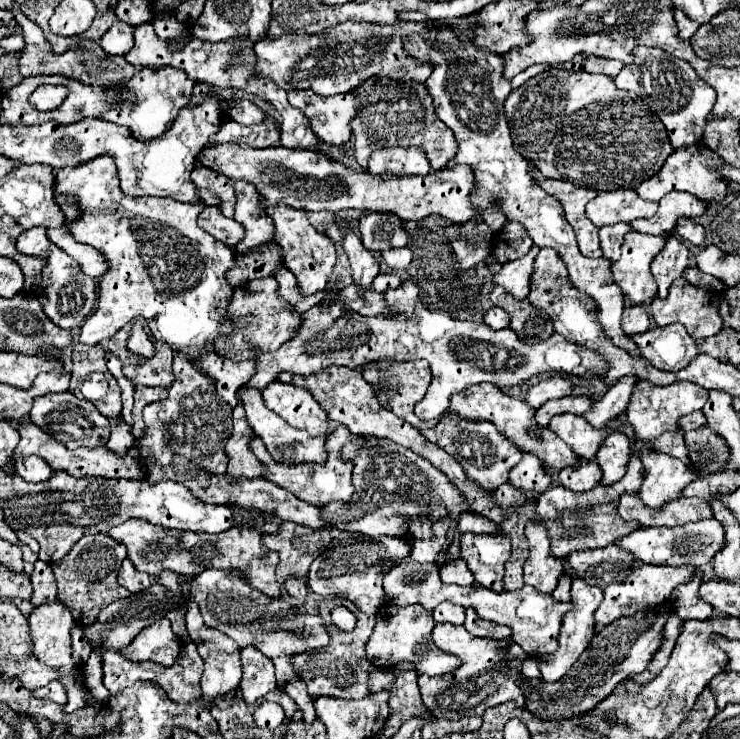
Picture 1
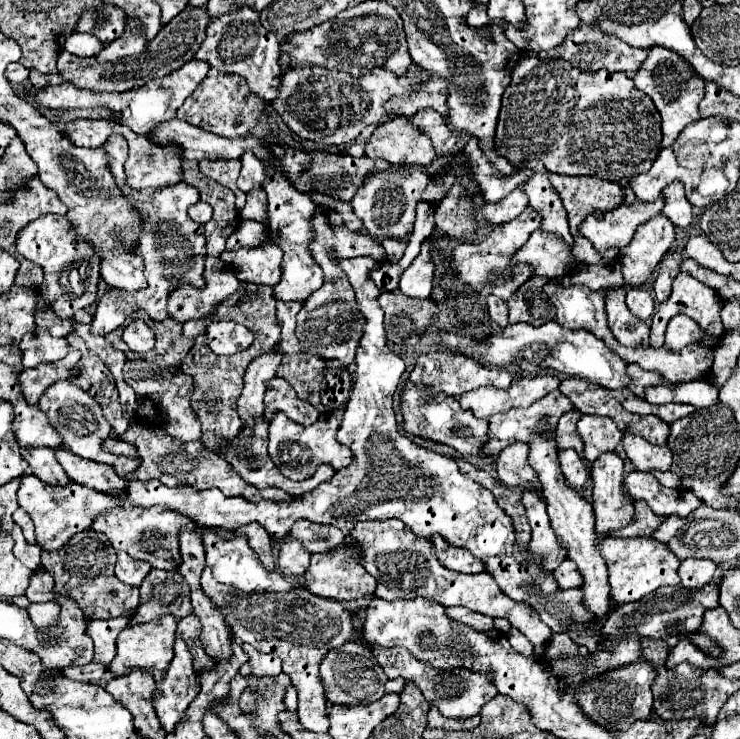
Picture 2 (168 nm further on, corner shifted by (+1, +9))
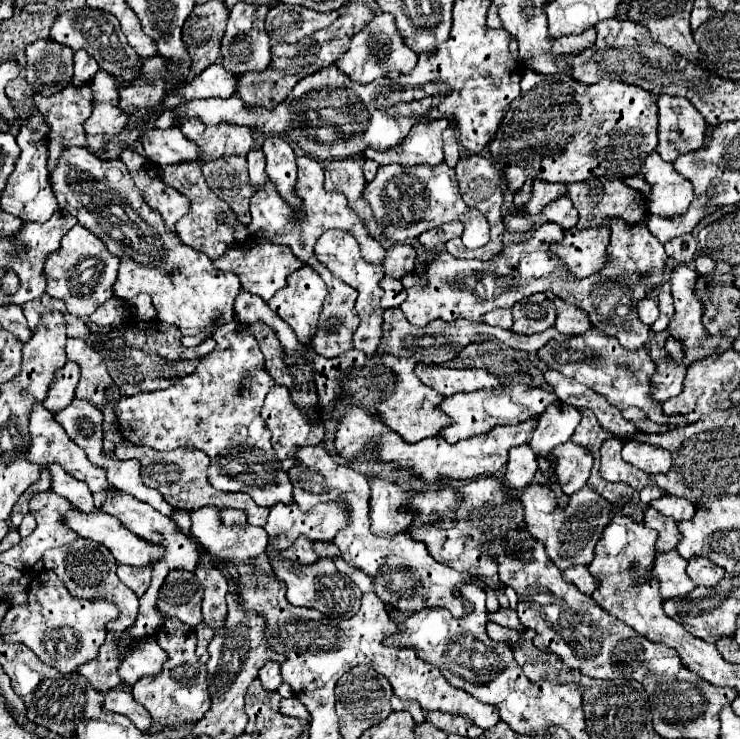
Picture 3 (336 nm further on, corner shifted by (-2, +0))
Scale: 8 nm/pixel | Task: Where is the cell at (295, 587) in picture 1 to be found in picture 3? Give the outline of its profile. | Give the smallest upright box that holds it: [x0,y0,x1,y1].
[279,537,317,565]

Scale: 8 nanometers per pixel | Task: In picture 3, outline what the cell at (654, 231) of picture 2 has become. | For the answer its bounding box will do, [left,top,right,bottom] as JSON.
[647,199,707,243]

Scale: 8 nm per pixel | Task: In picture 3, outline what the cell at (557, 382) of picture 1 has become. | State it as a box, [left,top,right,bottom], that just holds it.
[439,385,557,443]

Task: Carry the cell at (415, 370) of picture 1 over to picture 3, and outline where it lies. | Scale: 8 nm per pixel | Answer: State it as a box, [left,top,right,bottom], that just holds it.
[417,367,501,397]

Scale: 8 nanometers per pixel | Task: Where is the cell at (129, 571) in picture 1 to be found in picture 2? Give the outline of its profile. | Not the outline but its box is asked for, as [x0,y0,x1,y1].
[114,552,150,586]

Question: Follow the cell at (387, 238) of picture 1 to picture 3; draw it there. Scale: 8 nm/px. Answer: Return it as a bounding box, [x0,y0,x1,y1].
[363,163,489,249]

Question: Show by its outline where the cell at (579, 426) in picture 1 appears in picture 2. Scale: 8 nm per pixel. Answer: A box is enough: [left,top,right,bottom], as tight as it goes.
[578,416,624,462]

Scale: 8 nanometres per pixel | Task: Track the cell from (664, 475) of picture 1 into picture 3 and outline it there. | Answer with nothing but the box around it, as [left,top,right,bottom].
[623,441,671,475]

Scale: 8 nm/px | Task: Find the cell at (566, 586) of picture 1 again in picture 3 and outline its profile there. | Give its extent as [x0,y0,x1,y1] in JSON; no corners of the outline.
[563,565,597,595]

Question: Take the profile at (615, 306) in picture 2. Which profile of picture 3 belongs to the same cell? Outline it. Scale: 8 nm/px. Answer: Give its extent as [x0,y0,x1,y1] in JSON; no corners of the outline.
[401,223,667,349]

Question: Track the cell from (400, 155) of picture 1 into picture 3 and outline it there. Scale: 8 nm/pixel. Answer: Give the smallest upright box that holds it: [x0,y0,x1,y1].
[365,119,449,165]

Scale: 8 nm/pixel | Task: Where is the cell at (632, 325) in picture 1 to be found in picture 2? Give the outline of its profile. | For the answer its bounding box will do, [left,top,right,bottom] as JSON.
[626,288,654,320]

